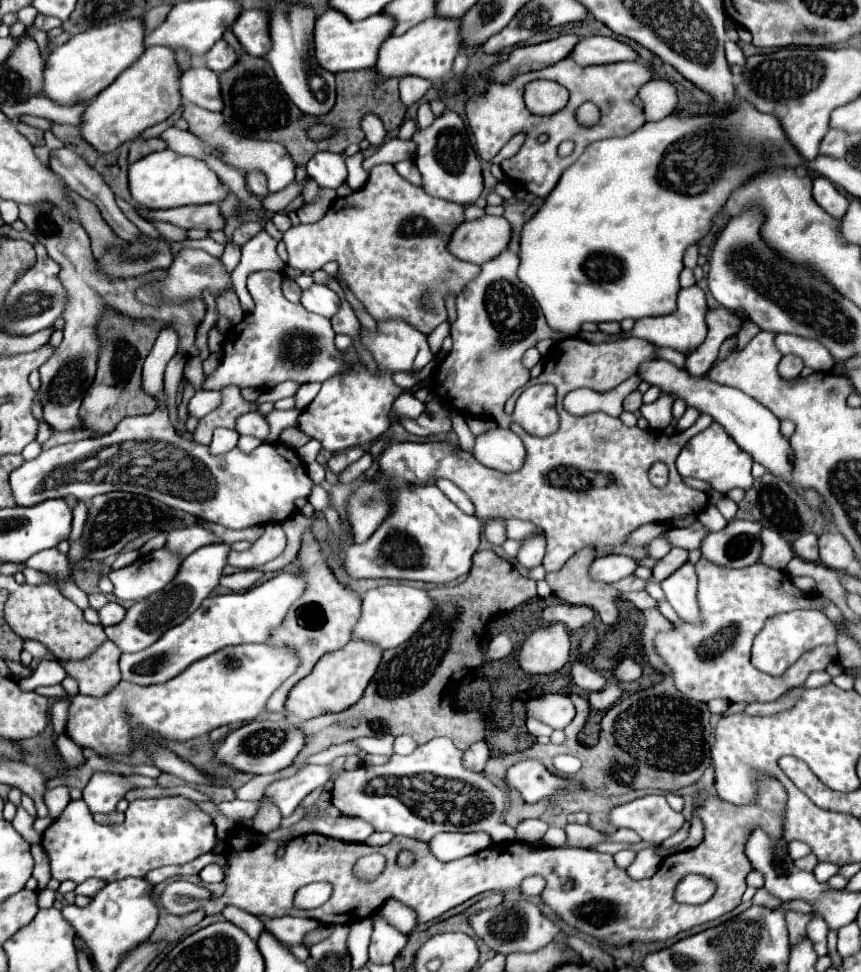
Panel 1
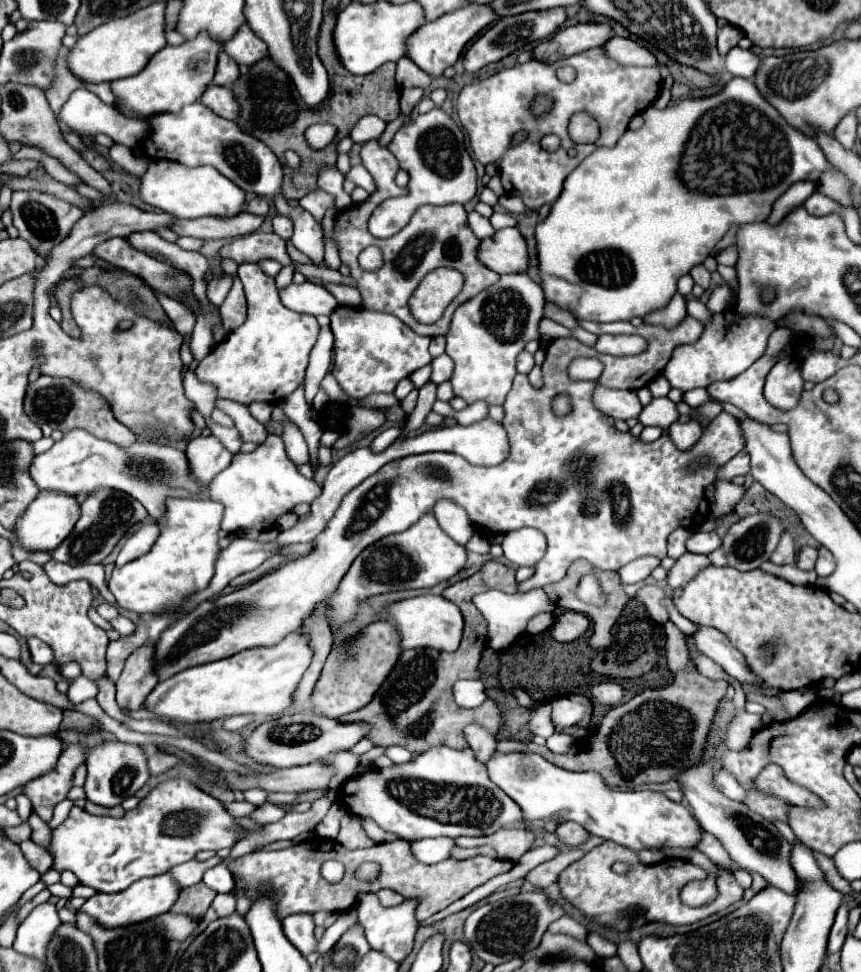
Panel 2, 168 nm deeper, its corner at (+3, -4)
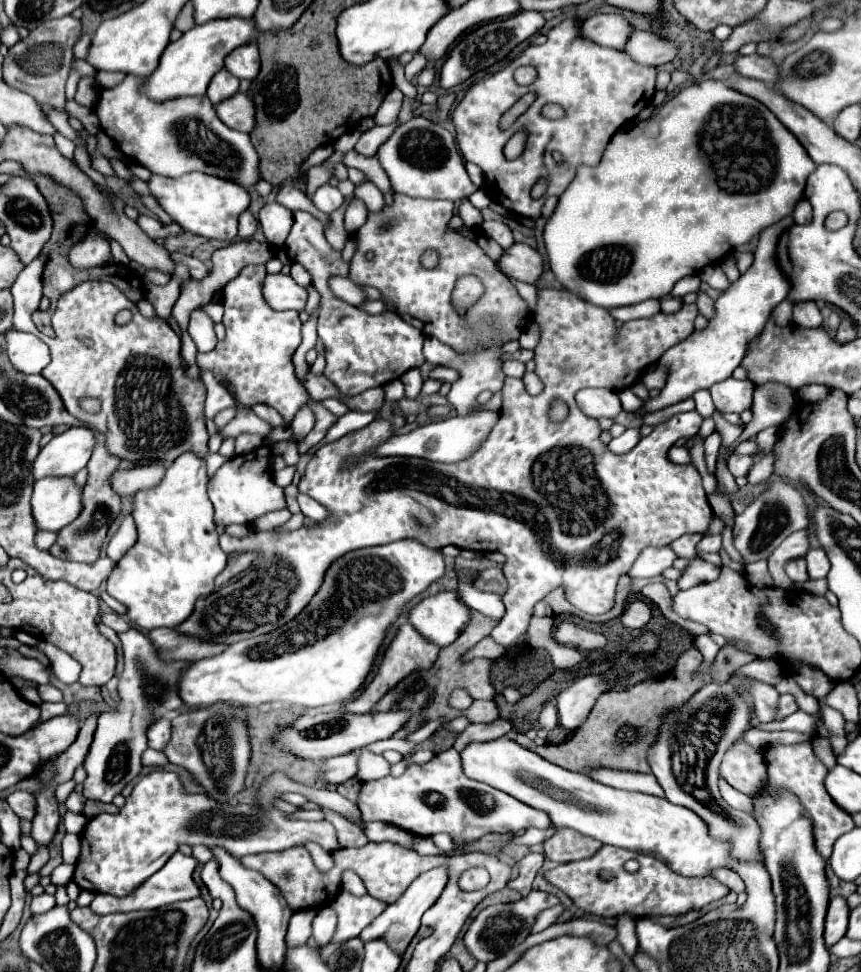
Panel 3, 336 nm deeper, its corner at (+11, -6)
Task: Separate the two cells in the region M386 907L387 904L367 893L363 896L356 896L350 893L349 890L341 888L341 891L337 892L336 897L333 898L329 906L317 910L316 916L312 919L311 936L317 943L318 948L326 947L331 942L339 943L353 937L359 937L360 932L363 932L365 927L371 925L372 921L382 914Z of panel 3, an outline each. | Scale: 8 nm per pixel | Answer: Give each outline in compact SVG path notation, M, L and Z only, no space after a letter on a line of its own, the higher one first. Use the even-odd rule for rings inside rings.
M343 888L337 892L330 905L337 913L334 943L359 937L360 932L371 925L372 921L387 907L387 904L367 893L363 896L356 896Z
M333 906L319 908L316 916L312 919L312 937L318 948L326 947L334 942L335 931L337 929L337 913Z

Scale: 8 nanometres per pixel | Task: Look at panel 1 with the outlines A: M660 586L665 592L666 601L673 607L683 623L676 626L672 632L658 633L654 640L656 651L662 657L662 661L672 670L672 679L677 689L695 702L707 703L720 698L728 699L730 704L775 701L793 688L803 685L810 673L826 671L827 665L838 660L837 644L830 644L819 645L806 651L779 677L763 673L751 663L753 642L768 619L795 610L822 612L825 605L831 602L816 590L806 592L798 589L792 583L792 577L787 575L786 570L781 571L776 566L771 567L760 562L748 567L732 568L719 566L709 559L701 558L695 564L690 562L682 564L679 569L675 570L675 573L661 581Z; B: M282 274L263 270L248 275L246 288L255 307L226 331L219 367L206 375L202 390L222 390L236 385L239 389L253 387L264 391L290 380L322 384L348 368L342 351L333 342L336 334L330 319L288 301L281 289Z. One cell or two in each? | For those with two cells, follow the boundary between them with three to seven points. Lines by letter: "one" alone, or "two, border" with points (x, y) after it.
A: two, border (694, 564), (697, 580), (696, 599), (701, 622), (699, 624), (683, 623)
B: one

